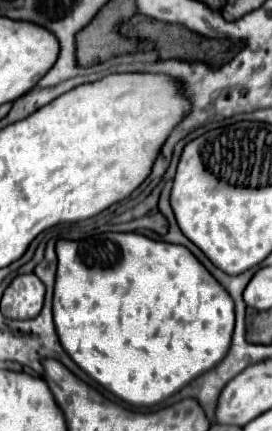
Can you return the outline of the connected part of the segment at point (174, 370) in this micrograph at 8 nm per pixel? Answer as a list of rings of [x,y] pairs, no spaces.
[[[101,233],[87,237],[83,241],[57,241],[57,281],[55,281],[55,295],[53,295],[53,319],[55,319],[55,329],[61,339],[63,349],[67,355],[97,383],[101,383],[107,391],[123,399],[125,403],[131,405],[141,405],[141,407],[151,407],[173,393],[181,391],[187,383],[193,379],[201,377],[205,371],[211,371],[221,359],[227,355],[229,345],[231,345],[231,335],[235,327],[235,313],[233,313],[233,299],[229,293],[213,279],[213,275],[195,259],[195,255],[183,247],[183,245],[173,245],[173,243],[163,243],[163,241],[153,241],[145,235],[139,233]]]

